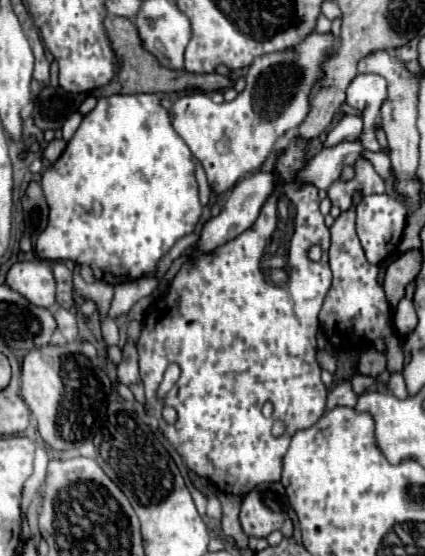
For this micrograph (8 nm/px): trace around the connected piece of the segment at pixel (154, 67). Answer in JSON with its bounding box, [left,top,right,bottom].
[93,16,231,96]

